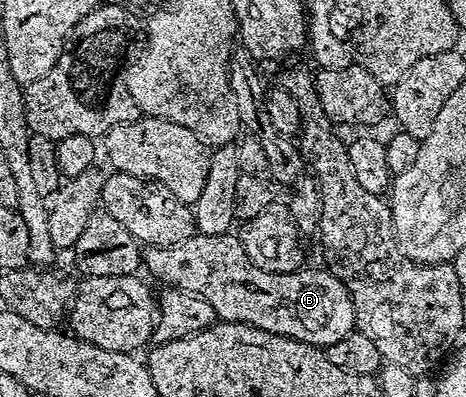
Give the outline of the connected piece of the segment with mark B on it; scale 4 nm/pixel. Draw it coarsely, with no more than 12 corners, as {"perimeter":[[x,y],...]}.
{"perimeter":[[232,232],[142,266],[217,319],[321,348],[356,330],[327,269],[271,274]]}

